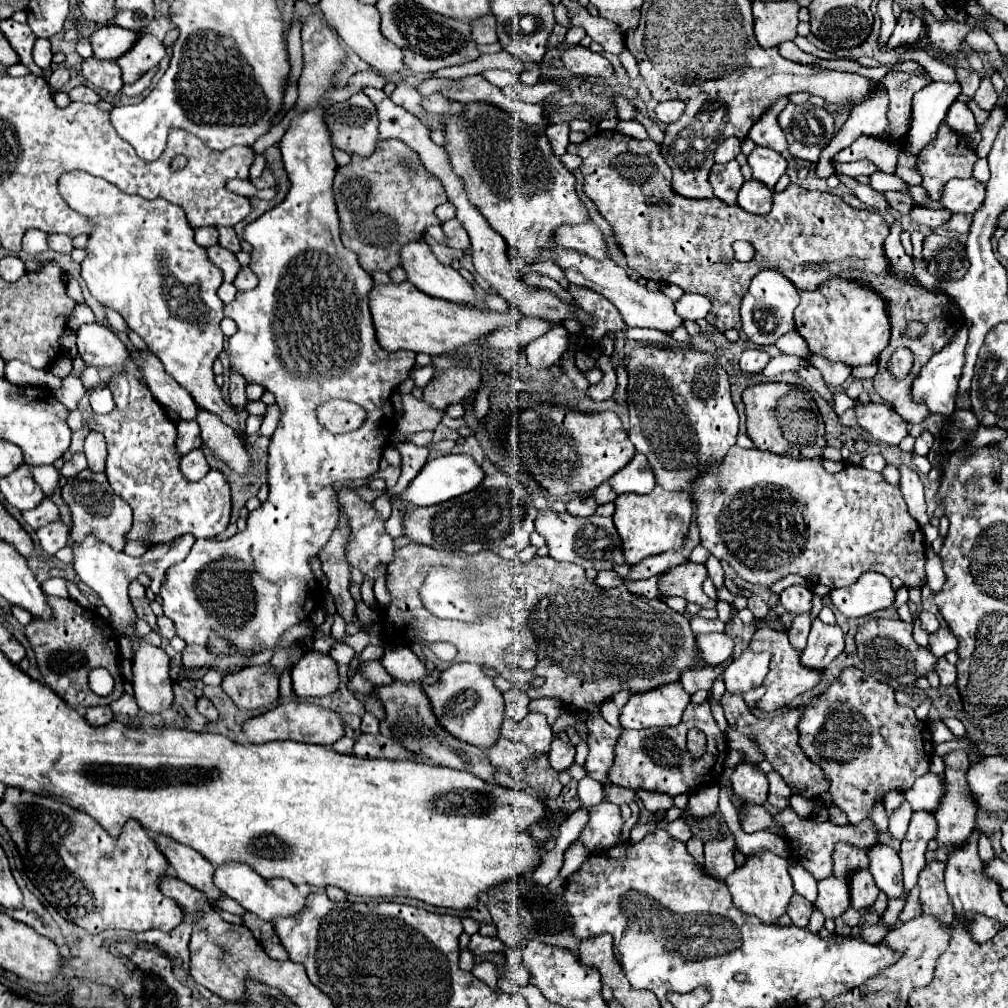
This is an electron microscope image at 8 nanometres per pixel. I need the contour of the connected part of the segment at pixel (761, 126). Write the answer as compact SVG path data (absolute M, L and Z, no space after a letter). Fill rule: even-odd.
M780 107L768 109L768 113L760 121L756 121L756 125L750 129L748 137L756 145L770 147L770 149L776 149L782 153L786 149L786 137L782 133L782 129L778 127L778 121L776 121L778 113L780 113Z

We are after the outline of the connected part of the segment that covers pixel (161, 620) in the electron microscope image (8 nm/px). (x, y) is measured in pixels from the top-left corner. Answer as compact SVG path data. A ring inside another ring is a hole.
M158 617L157 619L158 627L160 627L160 635L166 637L166 639L171 640L176 635L176 628L174 632L174 623L168 619L168 617Z

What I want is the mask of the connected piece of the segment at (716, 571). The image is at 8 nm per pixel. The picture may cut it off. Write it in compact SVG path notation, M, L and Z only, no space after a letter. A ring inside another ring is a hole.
M710 557L710 559L706 561L706 569L708 569L708 575L710 575L714 587L716 587L716 589L722 589L722 587L724 587L724 571L722 571L720 561L714 559L714 557Z

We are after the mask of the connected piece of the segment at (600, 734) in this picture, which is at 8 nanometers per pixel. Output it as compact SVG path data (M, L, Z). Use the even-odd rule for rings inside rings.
M590 715L586 719L586 725L590 729L588 735L588 759L584 763L584 769L592 779L598 779L602 785L612 785L608 779L608 771L614 765L614 747L620 737L620 729L614 729L604 721L602 715Z

